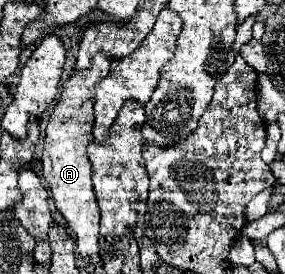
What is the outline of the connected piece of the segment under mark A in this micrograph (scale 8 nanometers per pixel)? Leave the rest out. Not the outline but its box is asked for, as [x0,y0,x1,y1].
[42,53,110,257]

